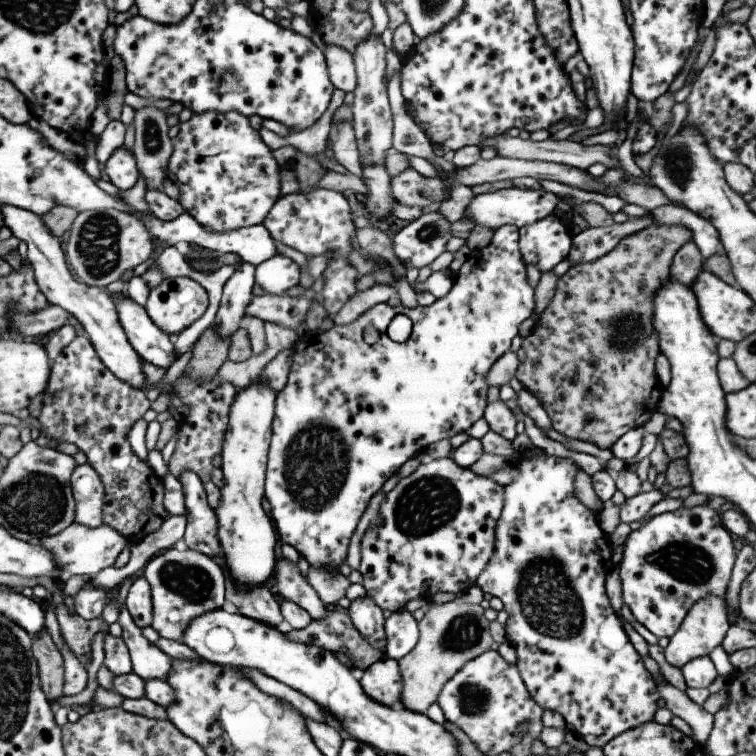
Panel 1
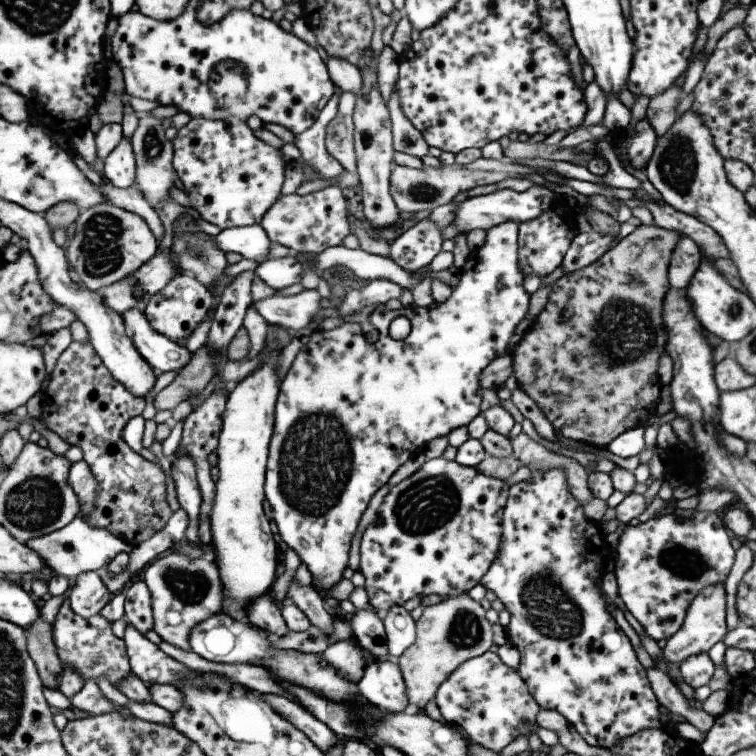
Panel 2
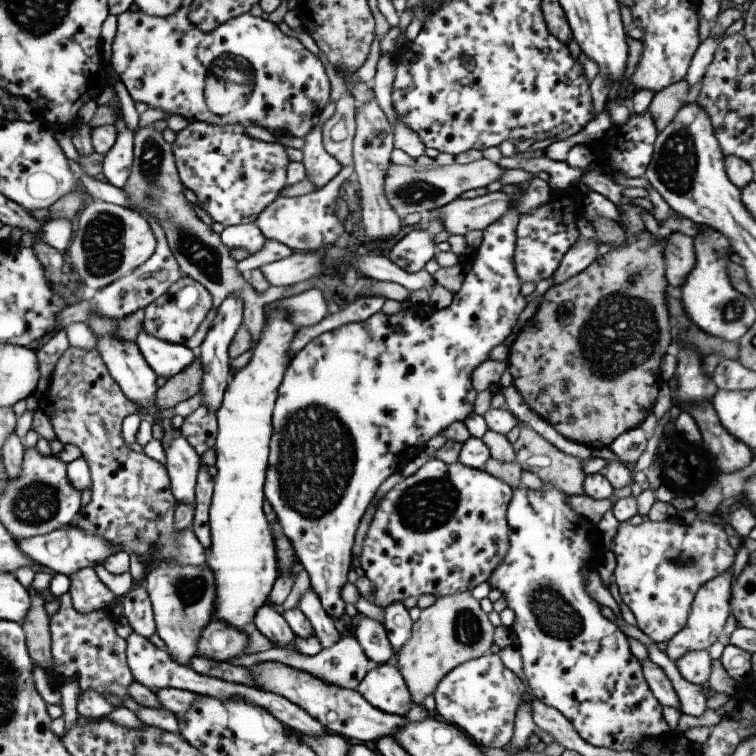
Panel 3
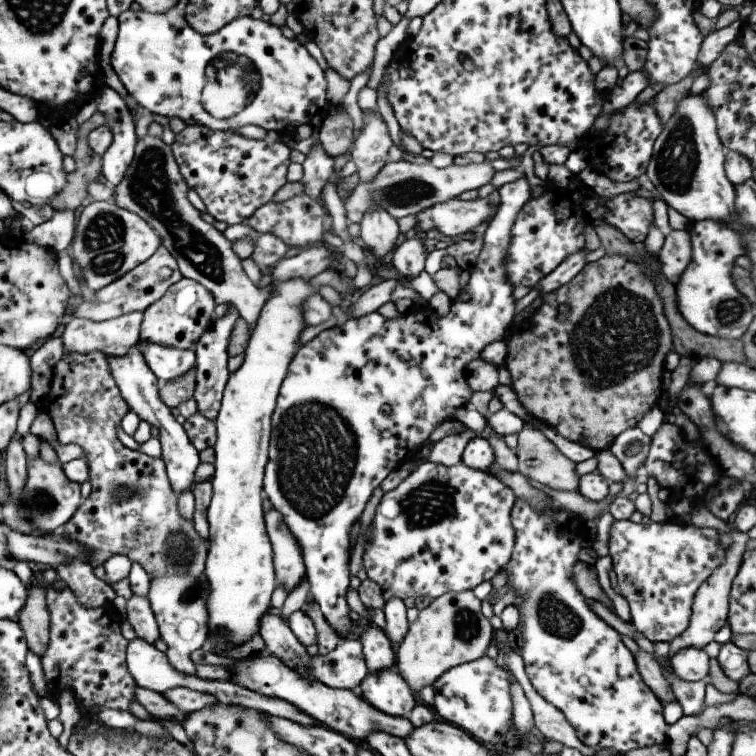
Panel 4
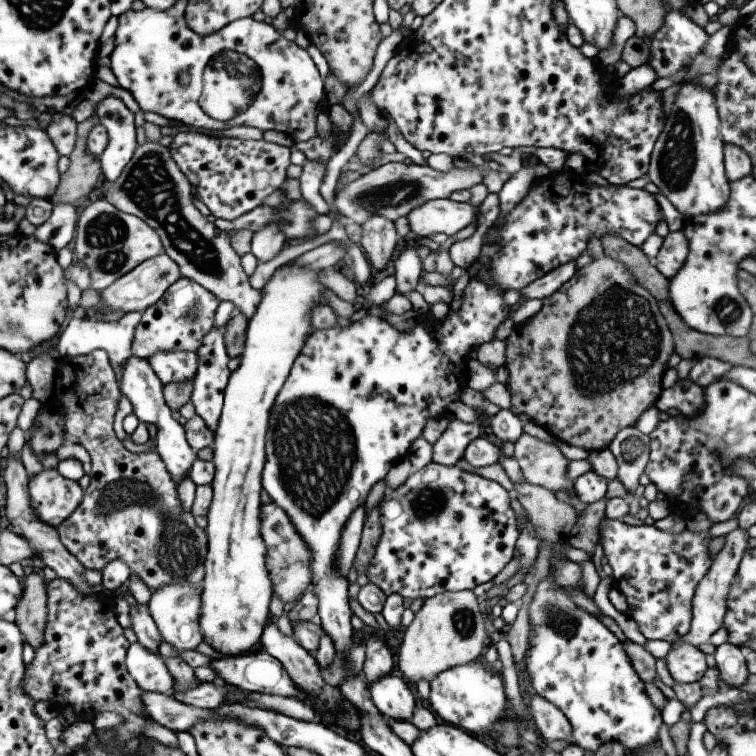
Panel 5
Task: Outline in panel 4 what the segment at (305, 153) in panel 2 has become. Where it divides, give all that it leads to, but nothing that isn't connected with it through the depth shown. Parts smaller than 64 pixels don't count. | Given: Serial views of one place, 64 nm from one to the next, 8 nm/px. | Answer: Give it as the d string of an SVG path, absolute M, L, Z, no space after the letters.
M317 141L305 154L302 163L302 178L299 181L304 186L304 194L316 199L329 177L335 172L333 157L329 157Z

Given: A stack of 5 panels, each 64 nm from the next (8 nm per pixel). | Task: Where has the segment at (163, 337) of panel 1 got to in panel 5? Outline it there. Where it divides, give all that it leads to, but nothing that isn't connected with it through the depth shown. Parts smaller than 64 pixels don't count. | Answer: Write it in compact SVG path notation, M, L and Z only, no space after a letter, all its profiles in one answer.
M155 352L148 355L147 362L162 385L193 380L197 370L197 356L194 352Z

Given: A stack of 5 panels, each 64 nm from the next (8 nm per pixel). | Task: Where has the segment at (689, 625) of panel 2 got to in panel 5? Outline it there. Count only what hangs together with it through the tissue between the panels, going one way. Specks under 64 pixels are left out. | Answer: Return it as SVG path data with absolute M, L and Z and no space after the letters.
M739 527L725 534L723 537L724 544L722 548L712 557L711 566L709 566L707 574L699 580L695 587L690 605L692 617L689 630L687 630L687 634L685 634L685 636L681 636L677 642L685 642L697 647L699 644L707 643L709 636L721 627L727 608L726 600L729 587L731 586L731 581L737 572L741 556L743 556L745 550L748 549L747 532L745 530L741 530Z

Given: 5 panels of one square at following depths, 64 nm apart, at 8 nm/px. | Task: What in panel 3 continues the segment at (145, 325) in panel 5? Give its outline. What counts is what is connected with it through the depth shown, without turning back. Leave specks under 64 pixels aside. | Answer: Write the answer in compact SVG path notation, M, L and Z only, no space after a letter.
M182 275L166 289L164 294L143 308L144 316L141 327L146 334L161 341L183 345L197 330L211 305L212 298L209 292L195 280Z

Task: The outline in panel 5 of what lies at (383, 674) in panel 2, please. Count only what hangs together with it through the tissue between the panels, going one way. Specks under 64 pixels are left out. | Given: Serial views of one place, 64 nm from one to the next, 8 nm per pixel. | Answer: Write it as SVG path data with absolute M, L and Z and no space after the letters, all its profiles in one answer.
M387 674L368 684L367 690L371 702L383 717L395 722L411 720L415 710L416 693L408 682L403 681L399 676Z

